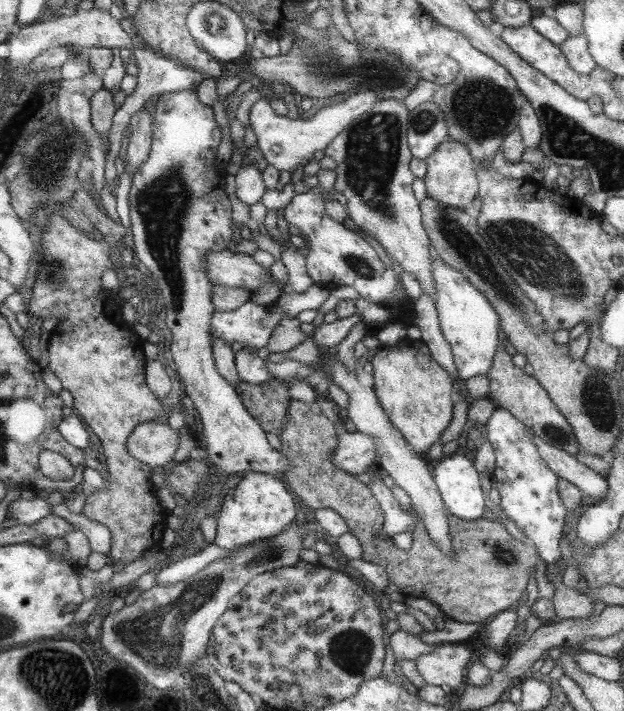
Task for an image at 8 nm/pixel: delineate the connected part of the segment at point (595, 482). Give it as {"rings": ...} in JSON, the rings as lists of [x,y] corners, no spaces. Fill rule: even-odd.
{"rings":[[[529,431],[532,435],[533,446],[540,453],[540,457],[556,473],[559,480],[565,479],[573,483],[585,497],[591,497],[597,501],[603,500],[607,492],[605,477],[601,477],[579,461],[575,455],[567,454],[550,444],[543,442],[540,438]]]}

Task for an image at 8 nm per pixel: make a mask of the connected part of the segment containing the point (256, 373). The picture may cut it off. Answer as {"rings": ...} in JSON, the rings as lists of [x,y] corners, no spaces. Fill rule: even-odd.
{"rings":[[[235,347],[235,373],[242,382],[259,386],[269,380],[269,372],[264,364],[262,353],[255,350]]]}

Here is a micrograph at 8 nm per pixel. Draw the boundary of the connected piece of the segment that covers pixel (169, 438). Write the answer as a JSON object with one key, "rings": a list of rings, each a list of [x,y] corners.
{"rings":[[[165,419],[138,425],[125,442],[128,453],[149,467],[165,466],[178,444],[177,430],[169,428]]]}

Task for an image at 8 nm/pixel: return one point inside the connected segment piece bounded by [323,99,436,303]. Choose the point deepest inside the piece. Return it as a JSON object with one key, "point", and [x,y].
{"point":[373,173]}

